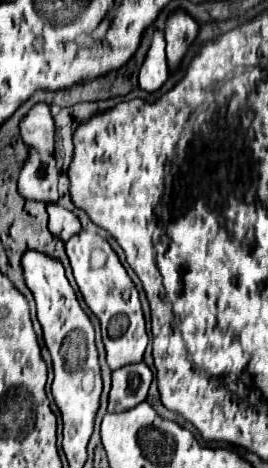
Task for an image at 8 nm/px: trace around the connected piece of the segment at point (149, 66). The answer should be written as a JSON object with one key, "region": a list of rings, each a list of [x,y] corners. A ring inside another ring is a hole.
{"region":[[[156,30],[150,42],[150,48],[146,52],[146,58],[140,66],[140,74],[138,74],[140,88],[144,88],[146,92],[158,90],[168,78],[168,62],[166,62],[164,48],[166,48],[164,32]]]}

